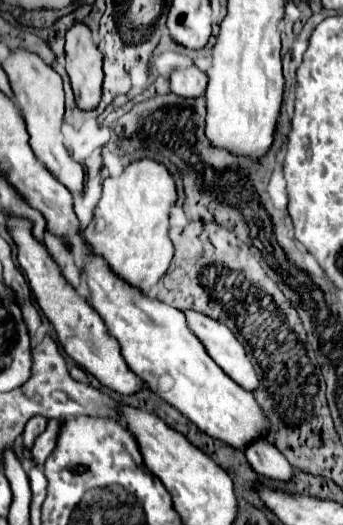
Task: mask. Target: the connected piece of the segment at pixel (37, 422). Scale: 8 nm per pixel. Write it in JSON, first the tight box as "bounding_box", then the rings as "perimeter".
{"bounding_box":[24,416,48,448],"perimeter":[[[34,416],[34,418],[30,418],[30,420],[26,422],[26,428],[24,428],[24,444],[26,444],[28,448],[32,448],[34,438],[36,438],[38,434],[42,434],[46,426],[48,426],[48,418],[44,418],[44,416]]]}

